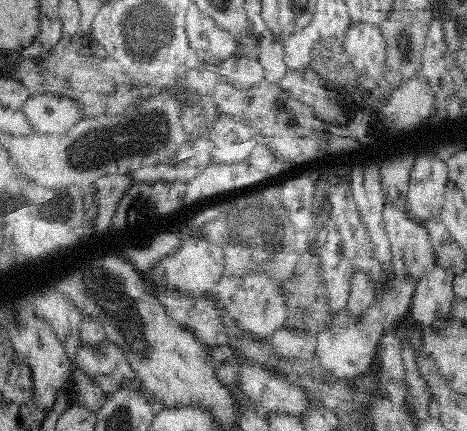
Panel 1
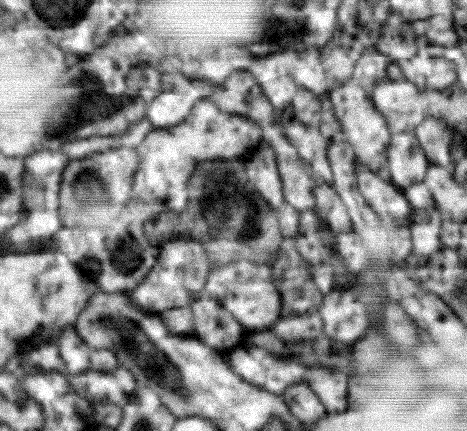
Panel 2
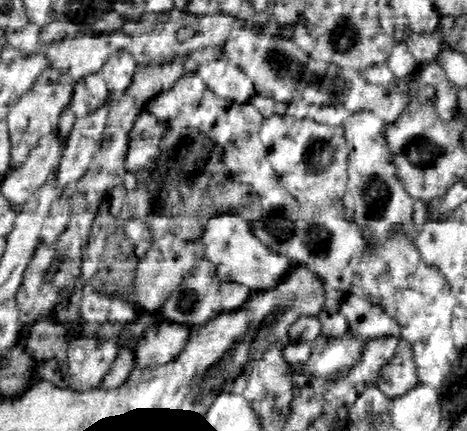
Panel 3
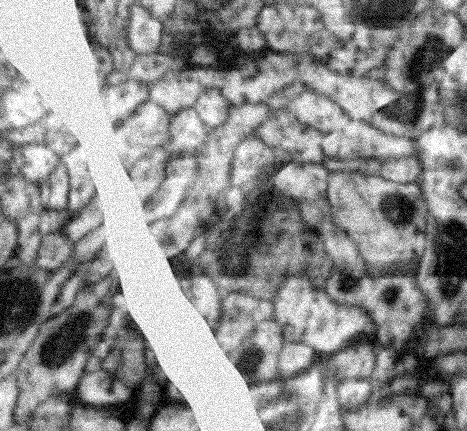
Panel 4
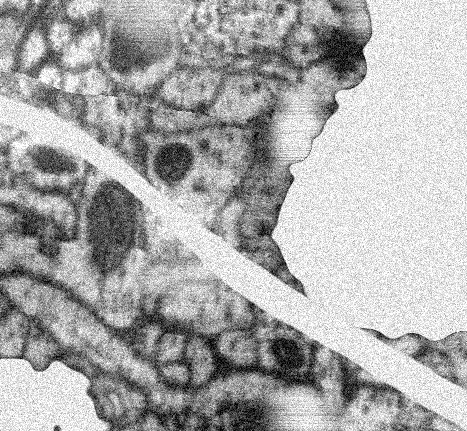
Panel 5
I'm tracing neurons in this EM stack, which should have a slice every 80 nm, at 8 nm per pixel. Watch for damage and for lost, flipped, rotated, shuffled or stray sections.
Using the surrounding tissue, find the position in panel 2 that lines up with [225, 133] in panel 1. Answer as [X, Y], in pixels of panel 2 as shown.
[159, 81]

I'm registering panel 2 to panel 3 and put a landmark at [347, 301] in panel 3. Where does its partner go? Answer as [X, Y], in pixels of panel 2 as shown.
[64, 334]

